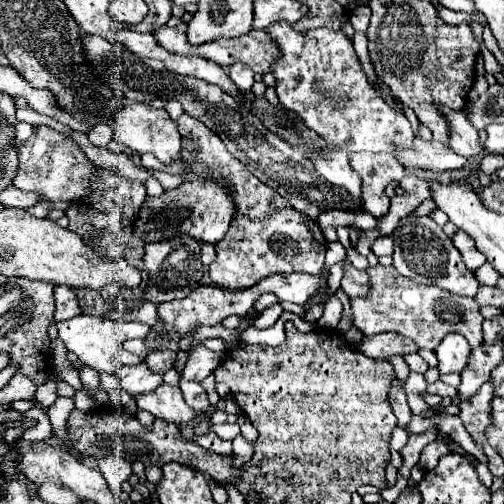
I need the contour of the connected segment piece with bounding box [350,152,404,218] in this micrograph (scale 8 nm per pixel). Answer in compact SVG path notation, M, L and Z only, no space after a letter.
M380 152L380 154L352 154L350 164L362 176L362 200L364 200L366 212L370 212L378 218L386 216L390 210L390 206L388 206L390 198L384 194L384 188L388 182L400 180L404 176L404 166L392 154L384 154L384 152Z

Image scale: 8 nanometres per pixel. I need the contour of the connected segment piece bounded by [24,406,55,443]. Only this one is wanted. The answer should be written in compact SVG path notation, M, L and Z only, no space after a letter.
M33 406L30 410L24 413L24 416L34 416L37 424L29 429L26 429L26 442L48 440L55 436L51 422L46 413L43 413L38 407Z

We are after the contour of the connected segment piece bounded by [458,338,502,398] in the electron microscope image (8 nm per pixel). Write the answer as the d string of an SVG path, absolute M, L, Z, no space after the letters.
M496 338L494 344L480 344L470 352L468 368L464 368L462 384L458 388L462 398L472 396L486 380L490 380L492 368L502 360L502 338Z

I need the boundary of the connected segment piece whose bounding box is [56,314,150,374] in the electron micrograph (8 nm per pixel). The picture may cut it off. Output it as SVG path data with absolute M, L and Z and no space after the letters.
M74 316L66 322L58 322L58 334L64 346L78 356L80 362L86 366L92 366L96 372L110 372L114 374L120 368L120 362L116 362L116 346L122 346L121 343L131 339L145 339L146 334L150 332L150 326L141 322L116 322L108 318L98 318L98 316Z

